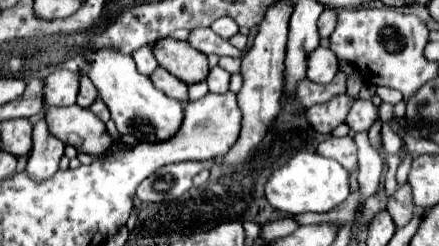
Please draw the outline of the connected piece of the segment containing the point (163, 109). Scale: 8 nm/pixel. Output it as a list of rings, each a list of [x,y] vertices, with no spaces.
[[[99,50],[91,56],[89,78],[99,90],[99,98],[107,104],[111,120],[121,134],[129,134],[139,142],[165,142],[179,132],[183,124],[183,104],[155,88],[149,76],[137,70],[131,56],[119,54],[117,50]]]

